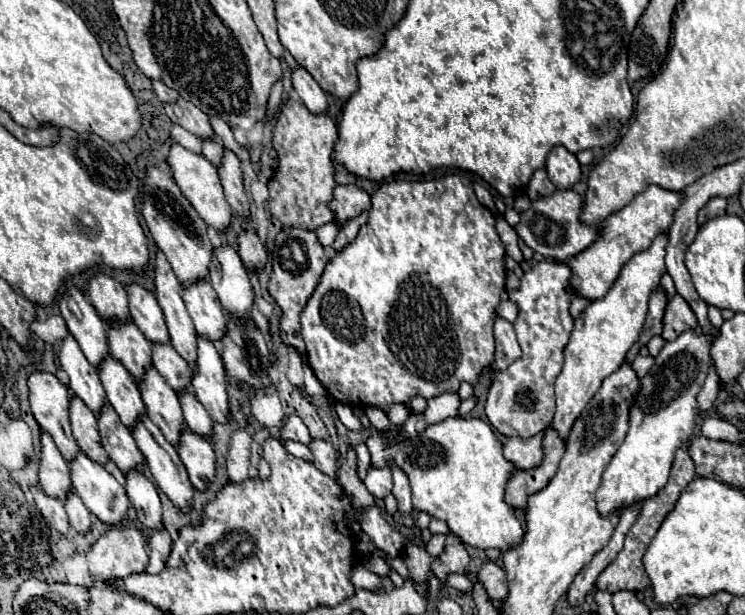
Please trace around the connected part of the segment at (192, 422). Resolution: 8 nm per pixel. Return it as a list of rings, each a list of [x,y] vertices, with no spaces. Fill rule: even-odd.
[[[182,391],[180,393],[180,405],[182,405],[182,413],[184,413],[184,423],[188,425],[188,429],[192,433],[198,435],[210,435],[212,431],[212,419],[206,413],[204,405],[190,393],[190,391]]]

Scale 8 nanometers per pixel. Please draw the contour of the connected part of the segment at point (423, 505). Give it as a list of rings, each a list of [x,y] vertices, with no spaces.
[[[450,417],[438,425],[426,427],[422,435],[414,439],[404,437],[400,429],[392,429],[388,431],[388,435],[376,431],[366,439],[366,447],[372,455],[372,467],[384,469],[394,461],[394,465],[408,475],[414,509],[428,513],[432,519],[446,521],[450,533],[454,533],[462,543],[478,549],[496,547],[500,551],[506,551],[514,547],[518,541],[522,541],[524,525],[520,519],[514,517],[514,509],[504,503],[504,487],[514,465],[502,457],[502,443],[496,439],[488,423],[480,419]]]

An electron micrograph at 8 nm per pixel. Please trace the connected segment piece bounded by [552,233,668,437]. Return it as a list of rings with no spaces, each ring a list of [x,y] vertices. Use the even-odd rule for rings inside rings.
[[[658,233],[648,249],[632,255],[632,259],[624,263],[610,291],[602,299],[592,301],[574,321],[574,331],[564,349],[564,367],[556,381],[558,411],[552,419],[552,427],[560,433],[560,437],[568,437],[576,417],[590,403],[602,381],[620,369],[620,365],[624,363],[624,355],[636,343],[644,325],[644,317],[648,313],[650,293],[660,287],[660,277],[666,273],[666,245],[668,233]]]

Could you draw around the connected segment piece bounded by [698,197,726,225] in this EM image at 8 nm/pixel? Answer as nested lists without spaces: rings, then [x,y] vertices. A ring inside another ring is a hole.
[[[712,197],[712,199],[706,203],[706,207],[700,209],[698,221],[700,221],[700,225],[702,225],[702,221],[708,221],[710,217],[724,215],[724,211],[726,211],[726,199],[724,199],[724,197]]]

